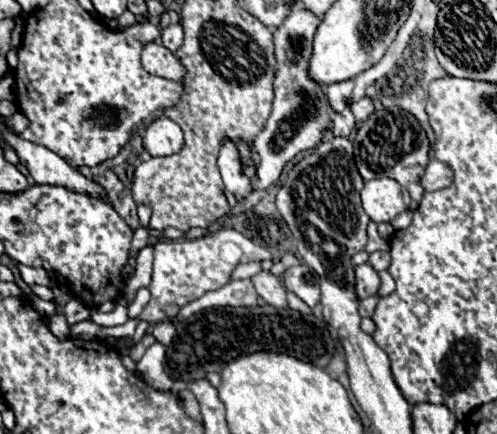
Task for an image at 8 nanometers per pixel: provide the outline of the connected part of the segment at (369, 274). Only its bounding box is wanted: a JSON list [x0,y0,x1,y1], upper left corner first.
[354,264,380,300]

